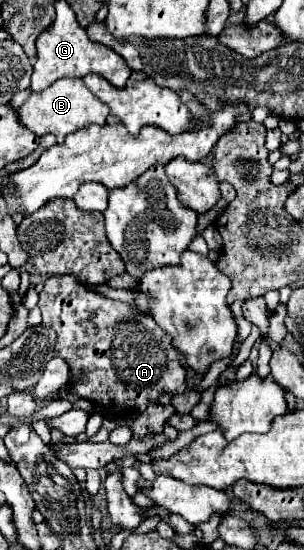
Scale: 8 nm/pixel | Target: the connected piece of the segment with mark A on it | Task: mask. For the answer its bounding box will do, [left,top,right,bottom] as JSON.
[39,275,187,417]

